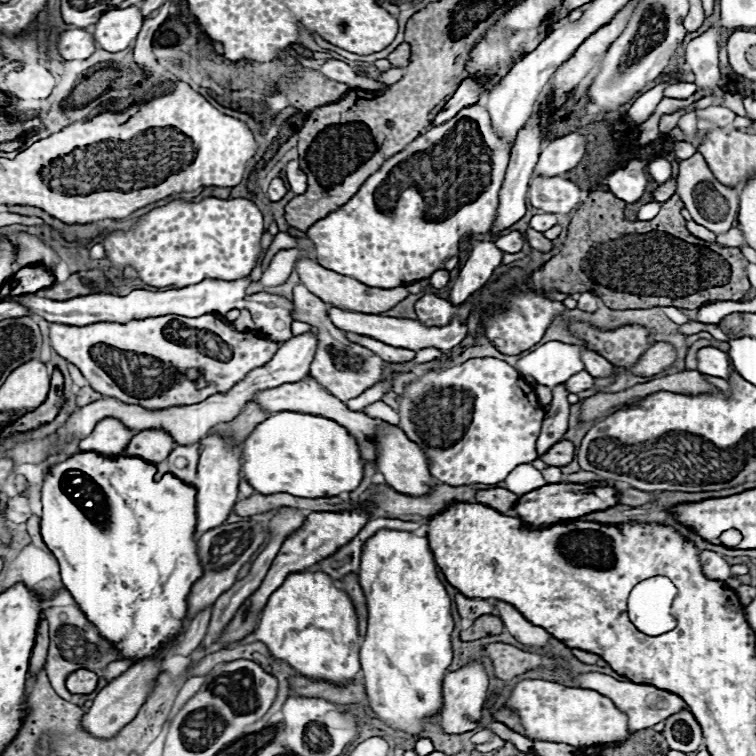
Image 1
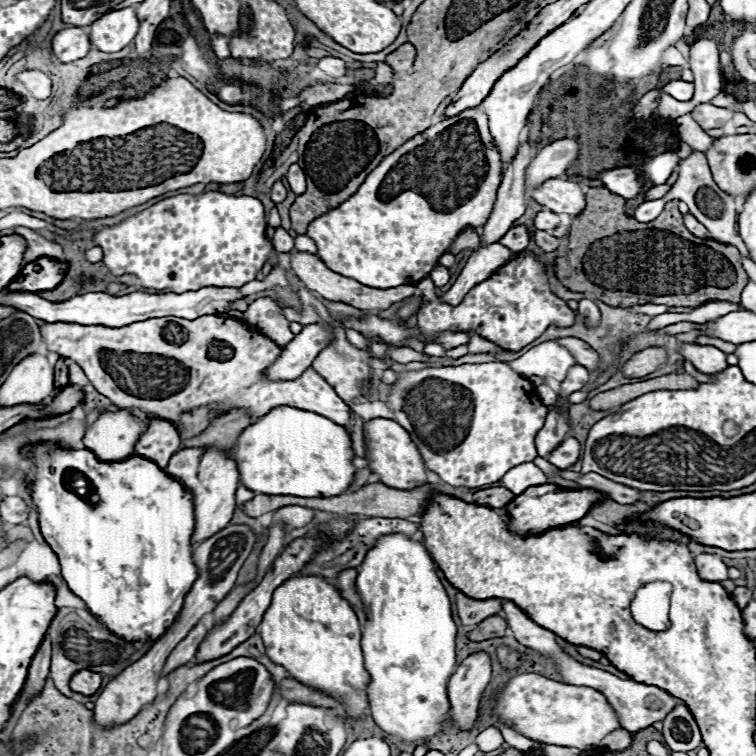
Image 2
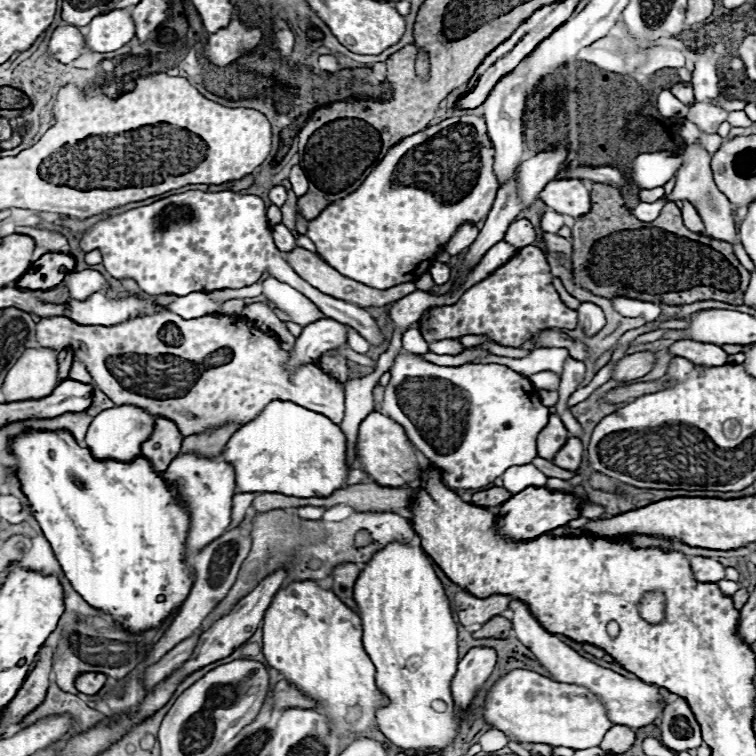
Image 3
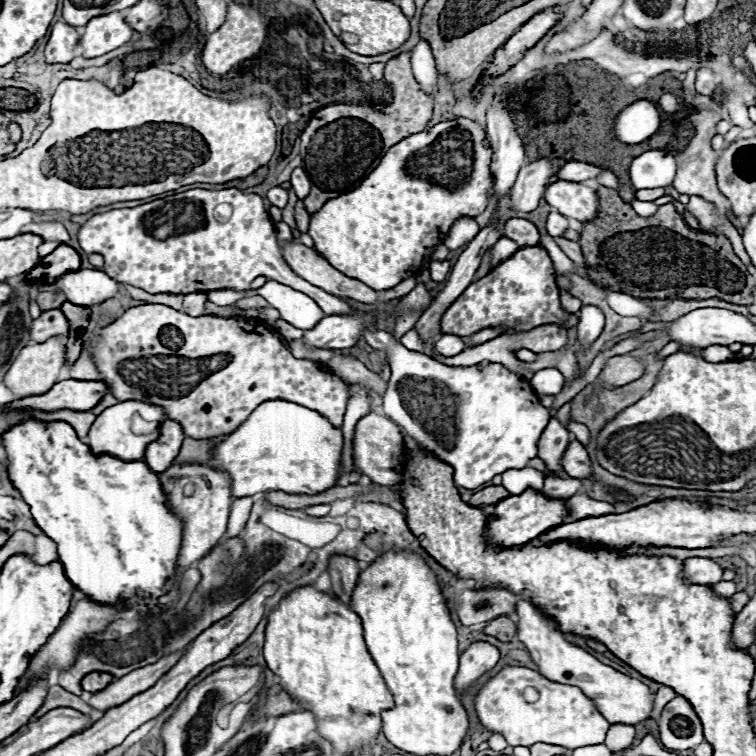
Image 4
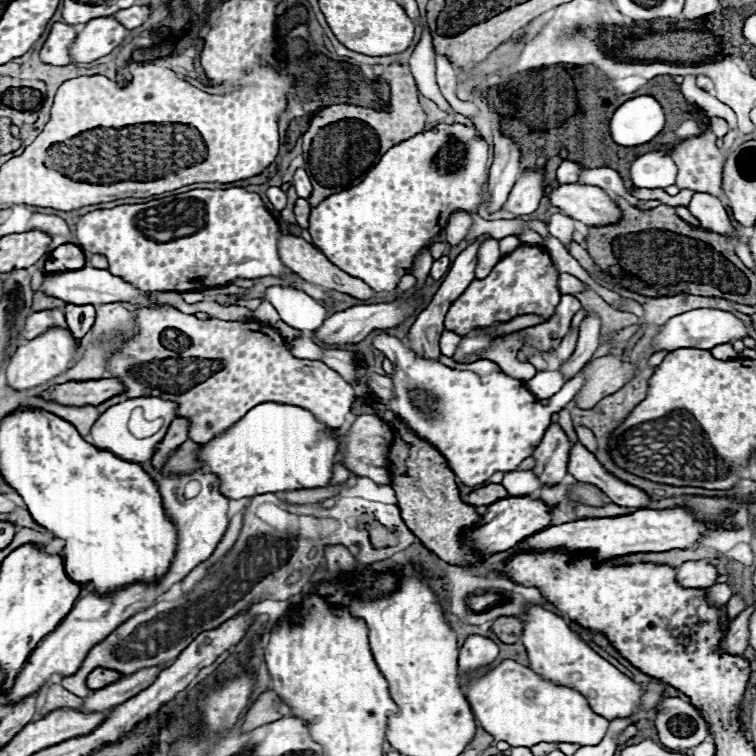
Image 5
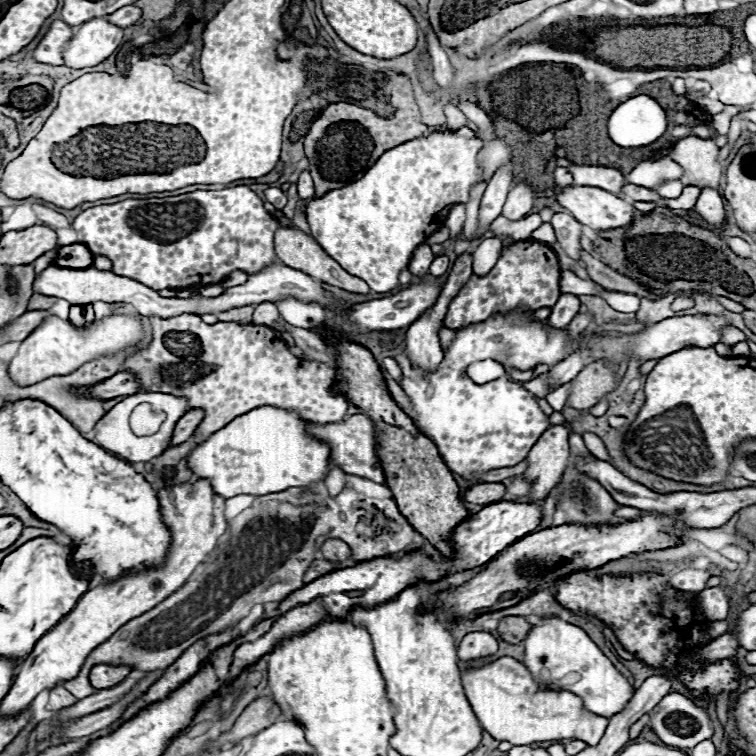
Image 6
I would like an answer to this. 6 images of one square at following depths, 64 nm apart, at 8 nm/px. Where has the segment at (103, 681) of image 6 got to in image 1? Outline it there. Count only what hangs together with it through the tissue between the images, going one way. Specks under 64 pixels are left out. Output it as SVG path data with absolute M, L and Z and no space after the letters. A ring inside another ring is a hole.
M84 668L72 672L66 678L66 688L72 694L90 694L90 692L94 692L96 684L98 684L98 676L94 672L90 672L90 670L84 670Z

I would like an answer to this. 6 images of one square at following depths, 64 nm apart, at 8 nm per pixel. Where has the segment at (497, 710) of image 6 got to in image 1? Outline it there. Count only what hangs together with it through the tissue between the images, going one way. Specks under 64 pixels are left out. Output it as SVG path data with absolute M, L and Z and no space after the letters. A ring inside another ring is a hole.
M522 680L516 684L506 704L520 716L530 738L546 742L562 742L574 748L584 748L624 740L630 734L628 716L606 696L586 688L568 688L546 680Z

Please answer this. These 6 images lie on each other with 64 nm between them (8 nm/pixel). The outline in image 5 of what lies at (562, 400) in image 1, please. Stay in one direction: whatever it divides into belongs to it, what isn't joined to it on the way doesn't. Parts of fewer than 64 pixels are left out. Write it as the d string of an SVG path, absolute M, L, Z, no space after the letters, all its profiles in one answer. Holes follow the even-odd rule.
M552 422L546 428L544 438L534 450L534 458L536 458L534 470L542 480L542 484L562 482L562 478L566 476L570 446L572 444L568 442L568 436L564 434L564 430L556 422Z

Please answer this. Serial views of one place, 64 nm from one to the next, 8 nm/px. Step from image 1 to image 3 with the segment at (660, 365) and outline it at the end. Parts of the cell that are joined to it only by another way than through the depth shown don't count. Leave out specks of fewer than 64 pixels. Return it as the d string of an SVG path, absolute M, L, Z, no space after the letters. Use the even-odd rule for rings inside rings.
M636 352L636 354L624 356L624 358L618 362L612 378L620 380L620 382L638 380L638 378L646 376L646 374L652 370L654 362L656 362L656 354L654 354L654 352Z

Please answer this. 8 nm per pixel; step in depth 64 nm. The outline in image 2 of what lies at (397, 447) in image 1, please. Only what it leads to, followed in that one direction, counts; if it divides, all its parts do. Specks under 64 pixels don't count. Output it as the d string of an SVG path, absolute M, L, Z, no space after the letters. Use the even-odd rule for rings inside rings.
M386 418L368 420L366 428L364 428L364 442L368 448L368 456L366 456L368 466L372 468L374 474L380 474L380 478L386 486L396 488L396 490L412 490L412 488L420 488L420 486L428 484L422 456L420 456L416 444L412 444L408 432L394 420L386 420Z

